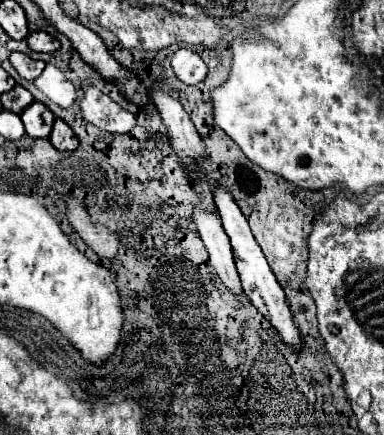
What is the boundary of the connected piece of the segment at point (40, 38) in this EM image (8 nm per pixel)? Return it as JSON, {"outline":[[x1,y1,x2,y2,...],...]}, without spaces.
{"outline":[[44,31,30,33,26,37,26,43,32,51,40,51,40,53,52,53,52,51,58,49,58,41,54,37,50,37,48,33,44,33]]}

